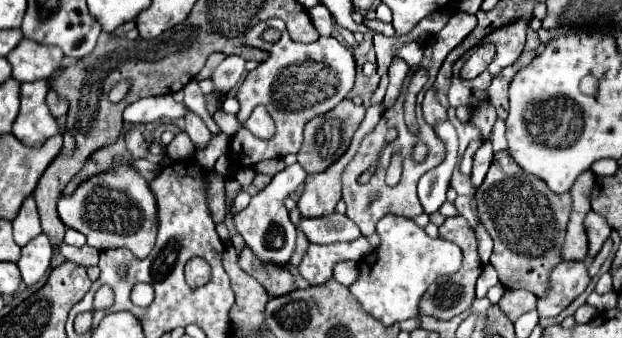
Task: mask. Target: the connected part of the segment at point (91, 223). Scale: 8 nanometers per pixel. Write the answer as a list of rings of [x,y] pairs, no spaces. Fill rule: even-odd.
[[[120,162],[114,170],[82,182],[72,196],[62,196],[58,214],[68,228],[82,232],[88,238],[88,244],[98,250],[128,248],[136,258],[146,258],[156,242],[156,196],[148,188],[148,182],[144,182],[128,162]]]

